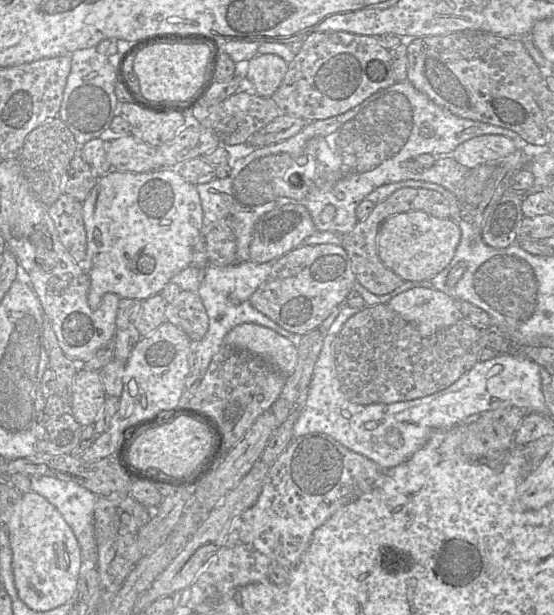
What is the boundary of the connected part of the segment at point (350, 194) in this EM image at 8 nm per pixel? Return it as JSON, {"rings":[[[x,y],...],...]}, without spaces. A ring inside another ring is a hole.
{"rings":[[[408,80],[396,82],[343,114],[308,122],[298,134],[289,139],[254,148],[246,157],[231,162],[232,169],[226,178],[215,177],[207,183],[195,185],[203,209],[203,231],[210,231],[214,223],[222,218],[230,219],[236,236],[236,262],[250,261],[249,246],[256,221],[279,205],[297,203],[308,209],[317,231],[339,234],[344,244],[359,221],[356,208],[380,186],[406,180],[431,182],[452,192],[459,201],[464,199],[464,181],[469,168],[457,162],[452,153],[460,144],[482,135],[522,138],[510,129],[458,117],[416,90]],[[422,154],[432,154],[438,159],[431,168],[421,173],[409,172],[406,168],[408,161],[416,160]],[[328,205],[335,207],[335,215],[331,221],[322,223],[321,214]]]}

